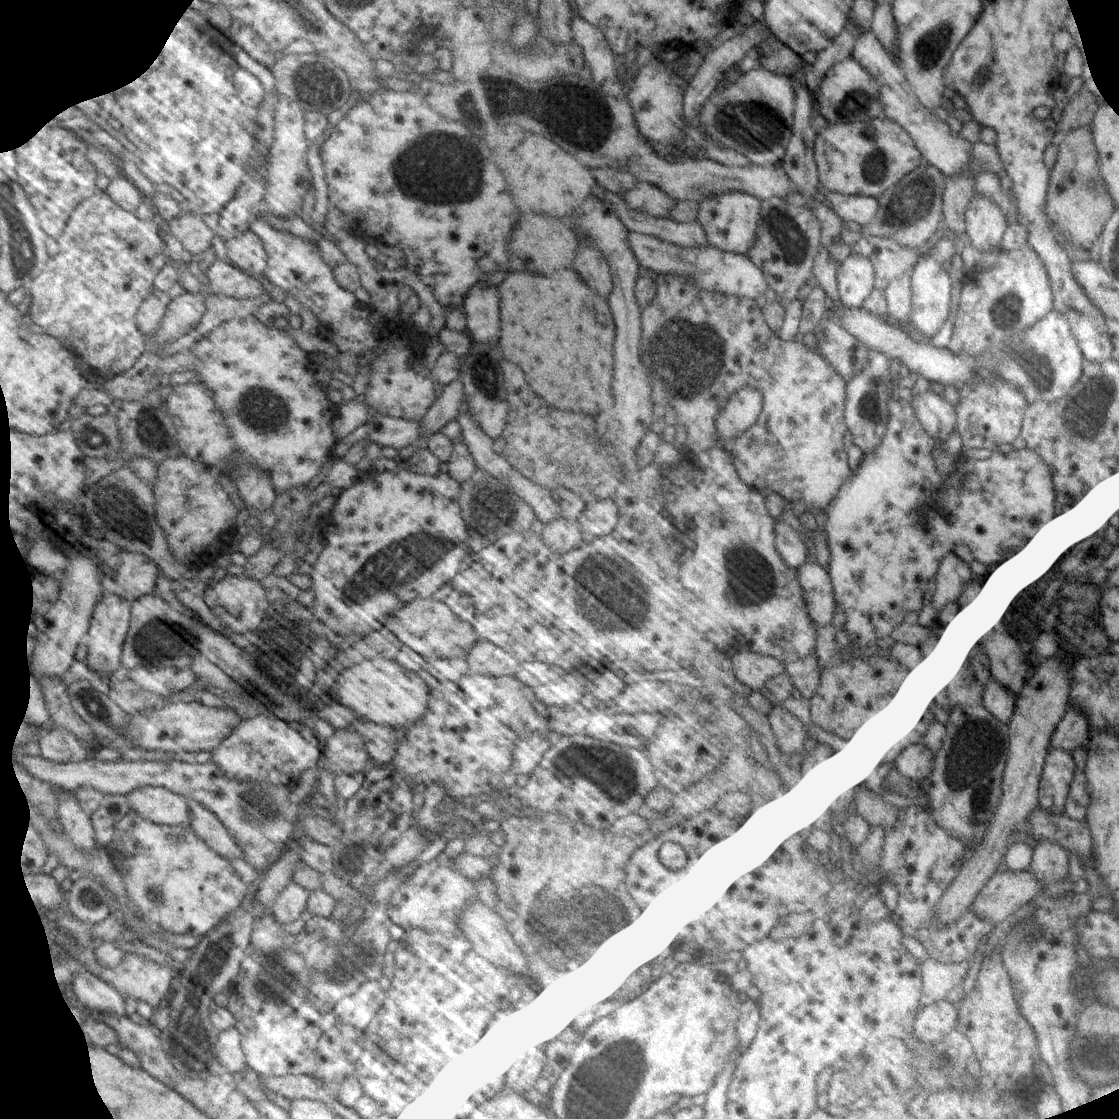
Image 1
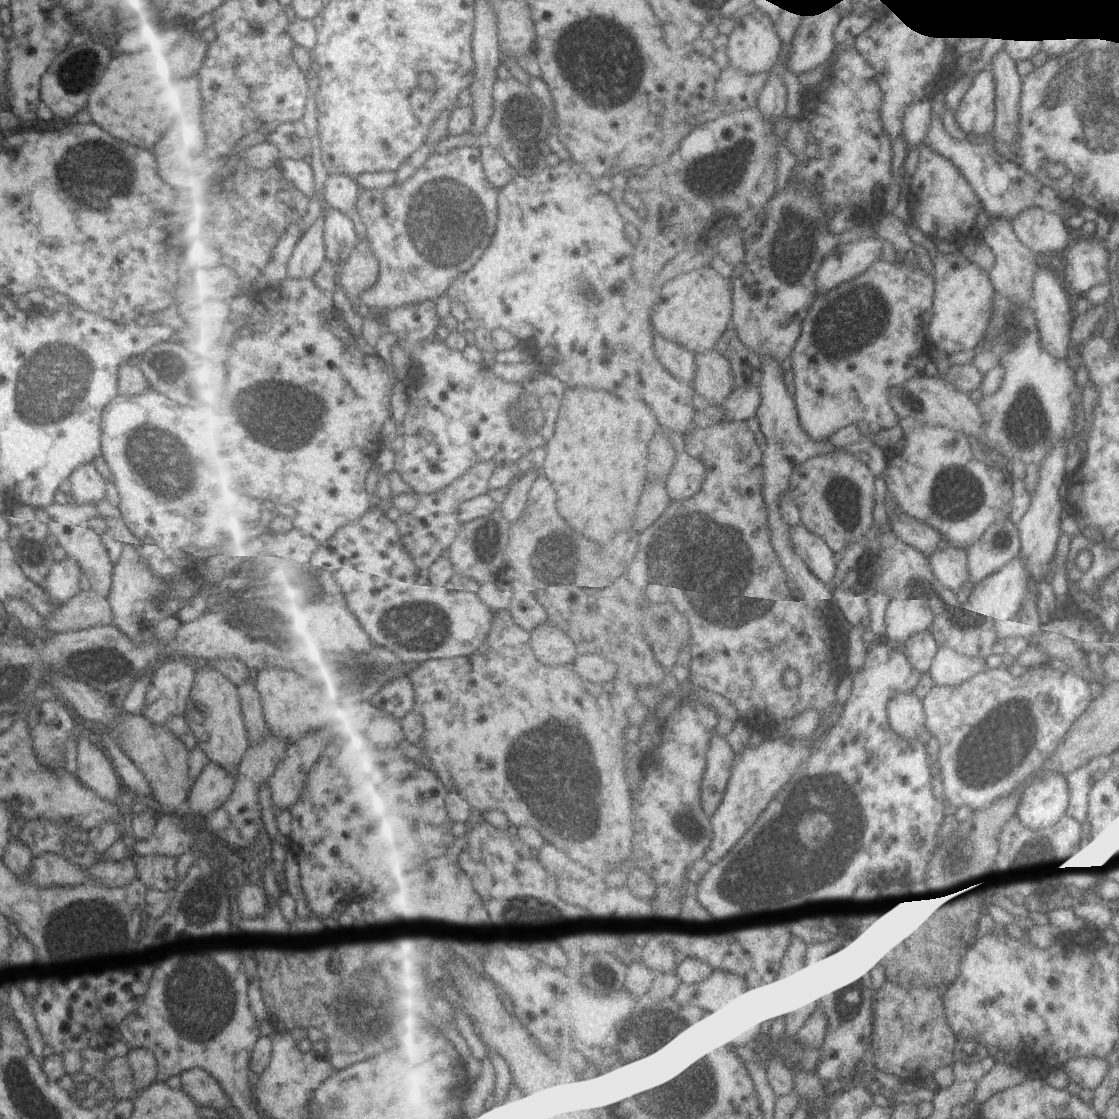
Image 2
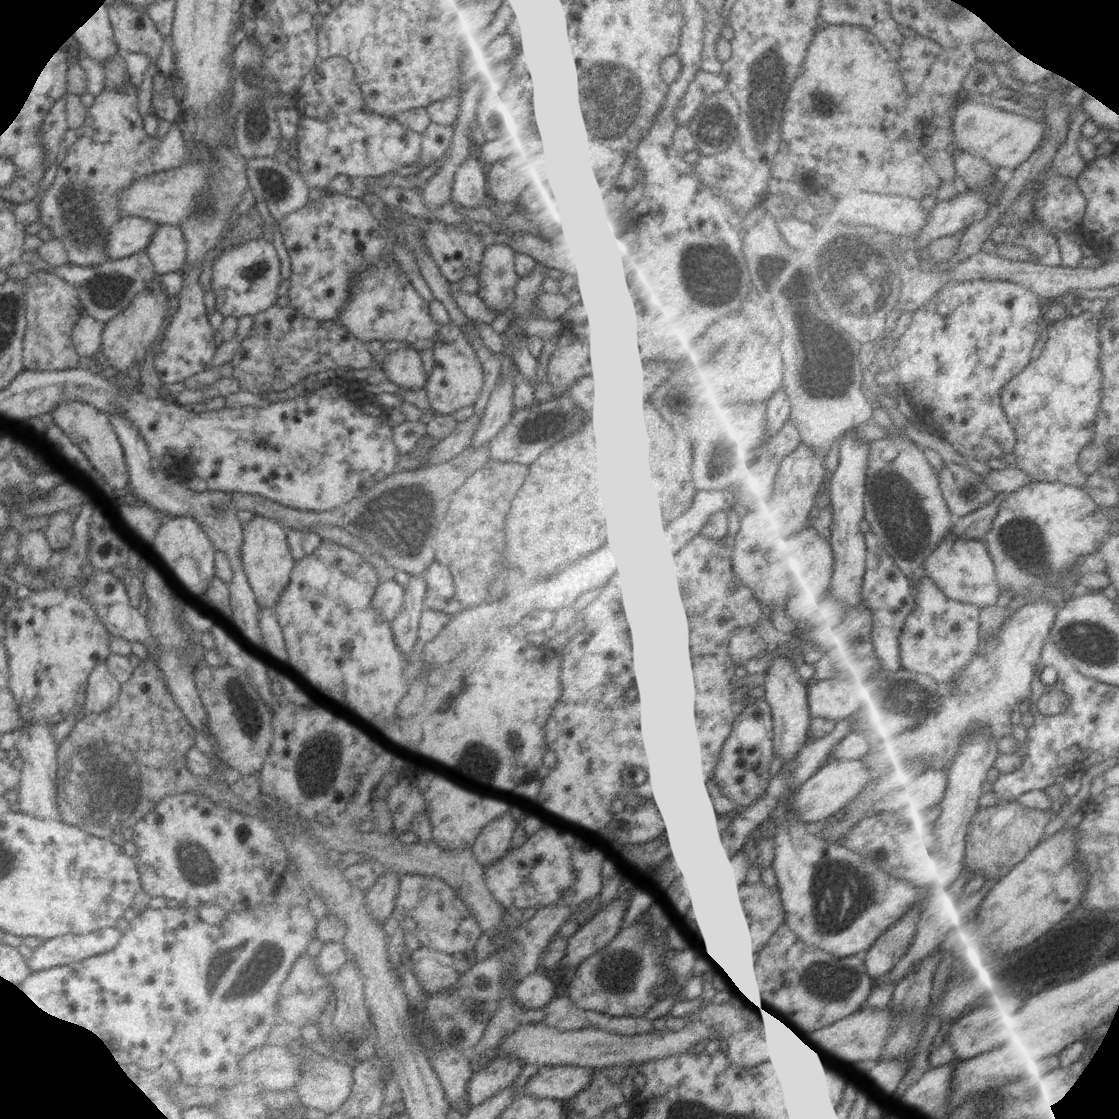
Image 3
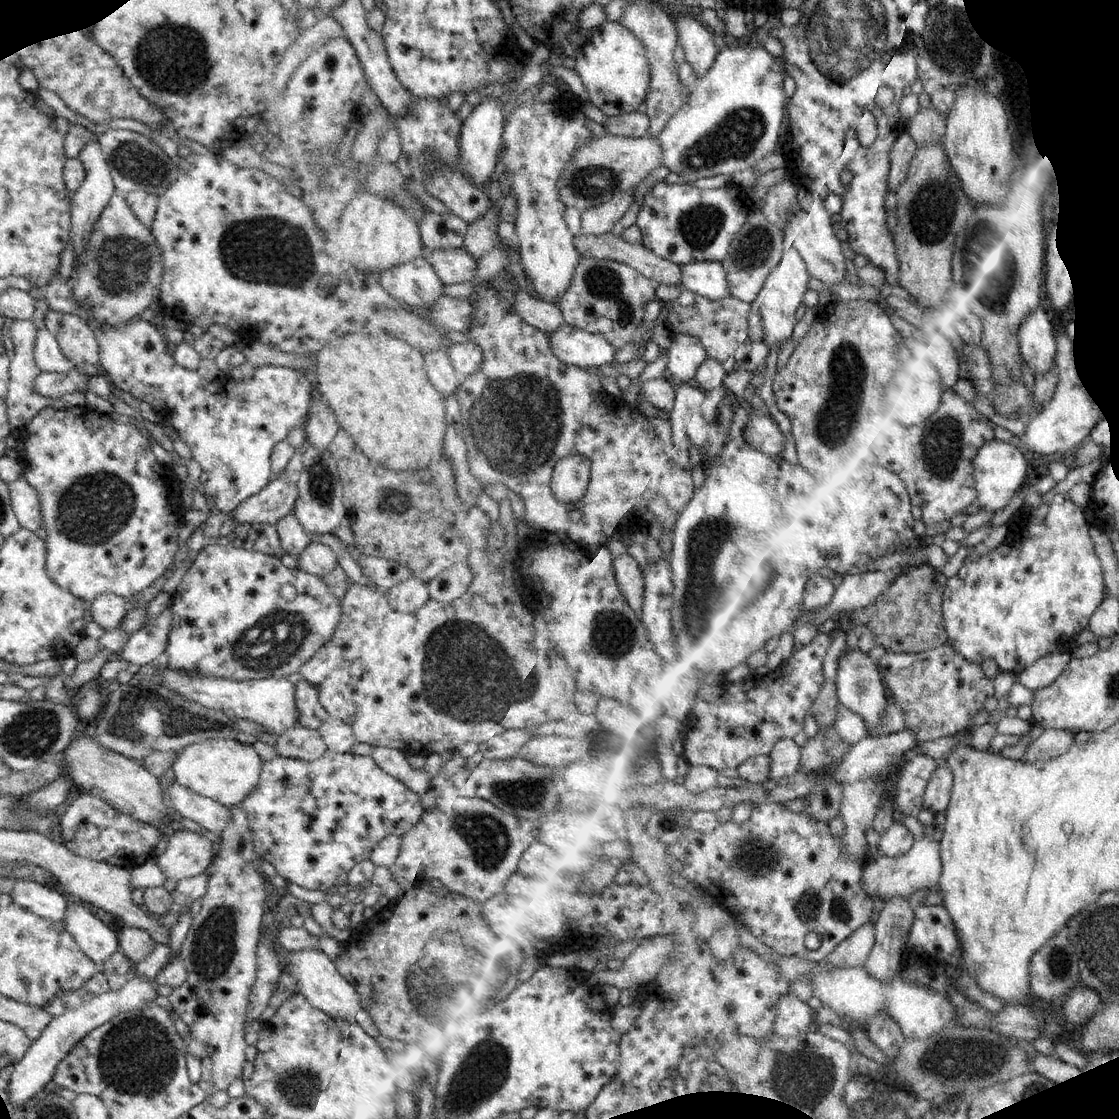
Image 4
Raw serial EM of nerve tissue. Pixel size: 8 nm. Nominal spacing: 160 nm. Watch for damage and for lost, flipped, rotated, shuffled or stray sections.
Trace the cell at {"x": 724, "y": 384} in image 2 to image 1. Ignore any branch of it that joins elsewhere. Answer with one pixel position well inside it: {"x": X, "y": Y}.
{"x": 644, "y": 196}

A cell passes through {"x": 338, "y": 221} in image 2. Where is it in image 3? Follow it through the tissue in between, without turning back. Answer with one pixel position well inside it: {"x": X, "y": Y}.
{"x": 468, "y": 189}

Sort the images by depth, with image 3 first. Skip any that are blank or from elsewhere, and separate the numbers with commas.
3, 1, 4, 2

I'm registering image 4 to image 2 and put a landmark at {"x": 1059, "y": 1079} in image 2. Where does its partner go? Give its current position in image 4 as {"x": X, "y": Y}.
{"x": 1076, "y": 644}

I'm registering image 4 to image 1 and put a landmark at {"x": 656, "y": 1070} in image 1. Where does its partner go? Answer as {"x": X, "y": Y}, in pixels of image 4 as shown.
{"x": 520, "y": 1082}

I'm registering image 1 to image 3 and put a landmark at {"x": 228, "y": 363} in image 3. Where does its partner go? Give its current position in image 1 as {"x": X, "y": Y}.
{"x": 268, "y": 571}

